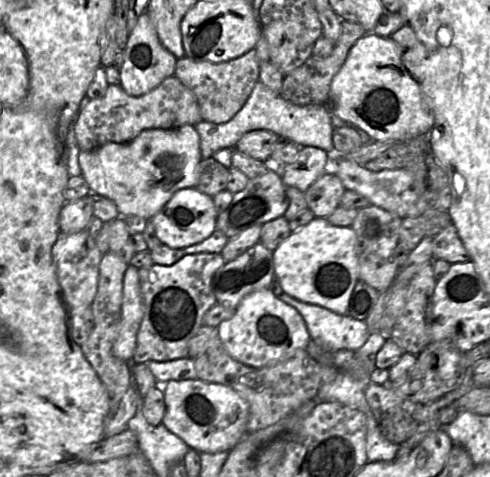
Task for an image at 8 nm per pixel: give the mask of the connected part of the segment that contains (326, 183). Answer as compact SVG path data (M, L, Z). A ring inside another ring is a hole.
M325 172L304 192L308 209L316 217L327 218L339 207L345 191L345 186L336 174Z

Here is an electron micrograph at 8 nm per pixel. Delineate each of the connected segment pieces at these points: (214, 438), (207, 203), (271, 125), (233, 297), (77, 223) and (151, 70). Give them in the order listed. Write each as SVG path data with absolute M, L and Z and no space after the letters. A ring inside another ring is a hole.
M197 378L180 381L169 380L164 383L157 381L158 386L161 386L163 389L166 406L162 424L172 433L179 436L191 448L196 449L198 453L229 452L246 435L249 405L245 398L234 389Z
M196 187L176 191L169 201L149 219L160 241L174 249L184 249L200 243L216 230L217 211L213 197L202 193Z
M260 80L255 84L243 107L227 122L213 123L202 120L195 129L200 137L202 158L209 158L223 148L233 148L240 138L252 130L269 130L281 139L298 145L313 146L325 151L334 149L331 103L296 105L276 94Z
M260 241L215 273L212 289L217 304L236 308L247 295L269 289L275 278L273 251Z
M96 194L64 204L59 214L60 233L70 234L86 229L93 218L93 201Z
M144 12L130 32L124 49L124 61L119 69L120 86L131 96L144 95L157 87L165 78L174 75L176 62L177 58L162 45L148 14Z

